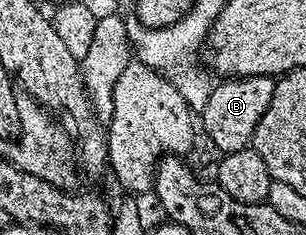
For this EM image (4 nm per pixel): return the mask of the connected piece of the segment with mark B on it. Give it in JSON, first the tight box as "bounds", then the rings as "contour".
{"bounds":[199,76,274,153],"contour":[[[234,76],[214,83],[211,98],[200,105],[199,124],[202,129],[205,127],[218,153],[243,150],[252,145],[255,126],[259,126],[259,118],[263,118],[263,114],[267,114],[267,106],[271,106],[274,83],[271,76]]]}

